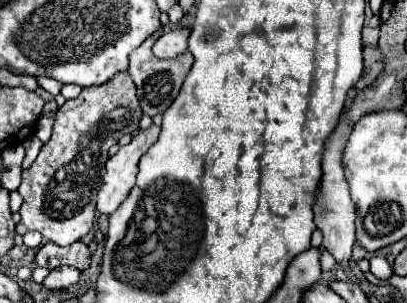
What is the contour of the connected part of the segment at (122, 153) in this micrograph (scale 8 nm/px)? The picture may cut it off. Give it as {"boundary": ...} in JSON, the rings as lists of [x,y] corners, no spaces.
{"boundary":[[[151,125],[145,131],[139,131],[131,143],[123,145],[113,157],[107,159],[103,185],[97,193],[97,211],[111,215],[135,187],[135,175],[141,155],[157,141],[159,127]]]}

